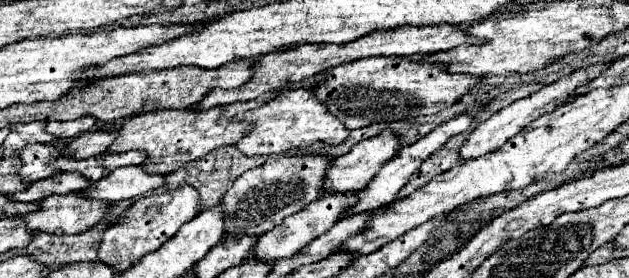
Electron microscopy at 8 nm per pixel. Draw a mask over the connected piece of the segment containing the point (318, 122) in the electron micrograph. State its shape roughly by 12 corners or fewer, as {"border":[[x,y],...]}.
{"border":[[286,91],[248,111],[236,147],[286,155],[340,145],[350,129],[312,91]]}

